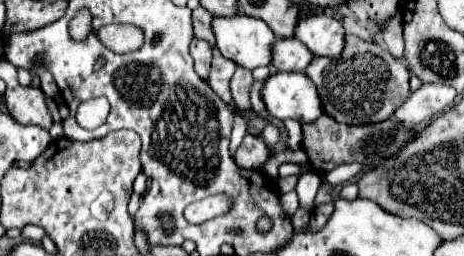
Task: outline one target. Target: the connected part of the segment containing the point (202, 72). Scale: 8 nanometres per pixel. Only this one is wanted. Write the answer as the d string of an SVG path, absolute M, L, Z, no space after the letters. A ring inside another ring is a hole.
M192 38L190 44L190 54L194 54L194 69L200 78L208 78L208 70L210 70L210 62L212 62L212 46L206 40L200 38Z

